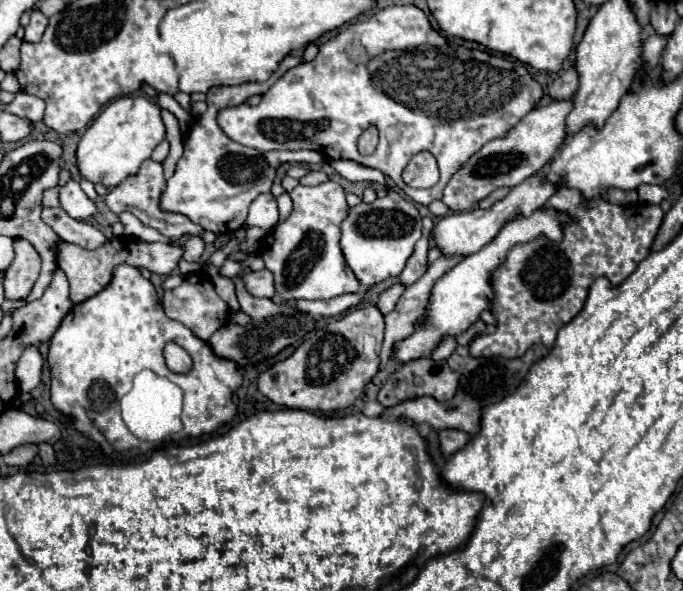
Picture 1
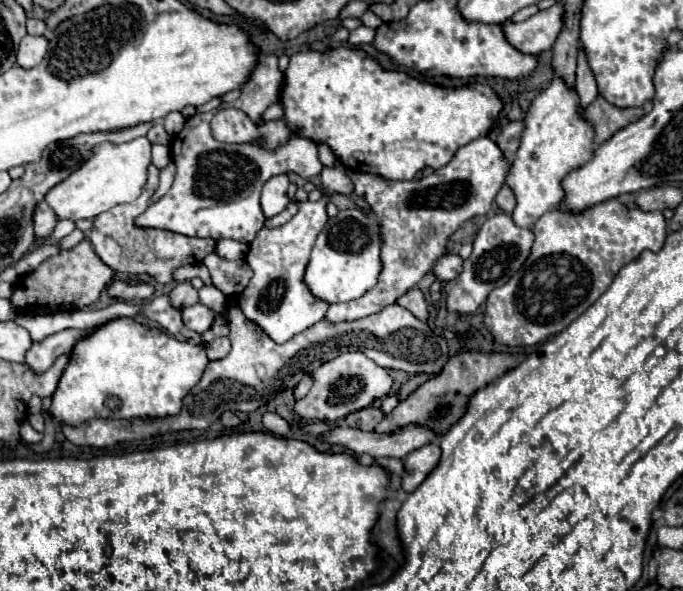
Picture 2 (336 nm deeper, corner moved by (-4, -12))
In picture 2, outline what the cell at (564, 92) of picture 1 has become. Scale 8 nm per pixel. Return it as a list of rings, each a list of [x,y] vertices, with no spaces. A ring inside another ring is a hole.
[[[520,120],[508,122],[508,124],[502,128],[502,132],[498,134],[498,138],[496,138],[496,144],[498,144],[498,148],[502,150],[504,160],[508,160],[508,162],[512,162],[514,156],[516,156],[516,150],[518,150],[518,144],[520,144],[522,128],[524,128],[524,126],[522,126]]]

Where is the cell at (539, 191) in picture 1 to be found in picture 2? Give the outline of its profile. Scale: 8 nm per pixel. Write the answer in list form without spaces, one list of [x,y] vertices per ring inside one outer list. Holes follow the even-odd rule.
[[[554,78],[552,84],[532,100],[522,122],[524,132],[520,138],[520,148],[510,164],[506,184],[514,190],[518,200],[512,212],[514,222],[522,228],[530,228],[544,212],[548,212],[548,208],[562,202],[562,178],[592,158],[594,128],[580,114],[576,90],[568,88],[560,78]]]

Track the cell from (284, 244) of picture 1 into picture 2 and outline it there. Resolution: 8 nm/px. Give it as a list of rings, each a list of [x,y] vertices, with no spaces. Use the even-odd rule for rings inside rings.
[[[336,162],[332,168],[322,170],[322,186],[326,190],[324,202],[300,202],[298,214],[278,228],[262,228],[256,234],[256,240],[248,246],[246,260],[254,270],[254,276],[246,290],[236,298],[236,304],[244,312],[244,316],[260,326],[264,334],[268,334],[276,344],[288,342],[292,336],[304,332],[312,324],[324,320],[328,304],[314,298],[304,284],[304,270],[310,260],[312,246],[316,242],[318,232],[324,228],[328,214],[326,214],[326,198],[334,192],[338,194],[352,194],[354,184],[348,176],[348,168],[342,162]]]

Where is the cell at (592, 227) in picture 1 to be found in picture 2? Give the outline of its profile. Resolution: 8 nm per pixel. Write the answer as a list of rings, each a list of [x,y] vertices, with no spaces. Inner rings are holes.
[[[606,200],[592,206],[582,214],[566,214],[562,210],[546,212],[532,228],[536,234],[532,254],[504,286],[494,288],[486,300],[484,326],[490,330],[494,340],[502,346],[534,346],[562,332],[572,320],[576,320],[586,308],[590,308],[612,284],[614,276],[622,266],[636,260],[640,252],[658,252],[666,238],[666,220],[662,212],[642,212],[640,208],[626,208],[620,200]]]

